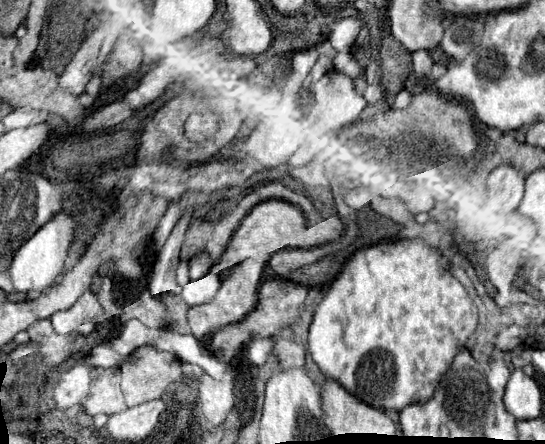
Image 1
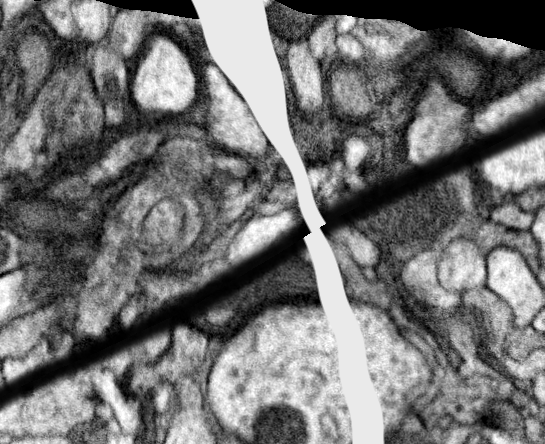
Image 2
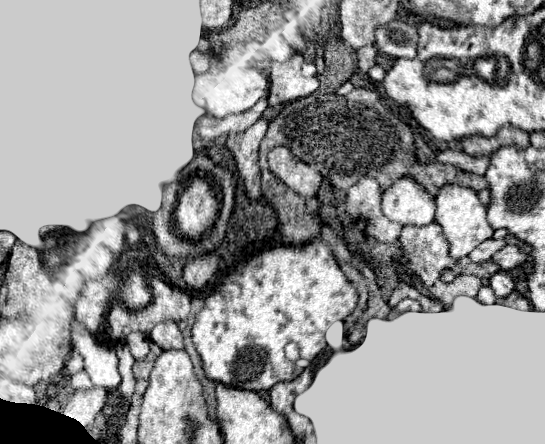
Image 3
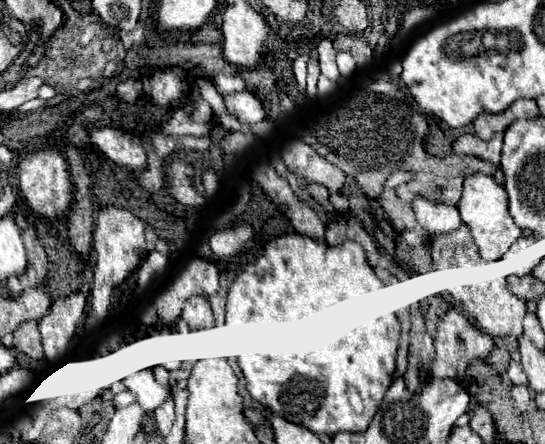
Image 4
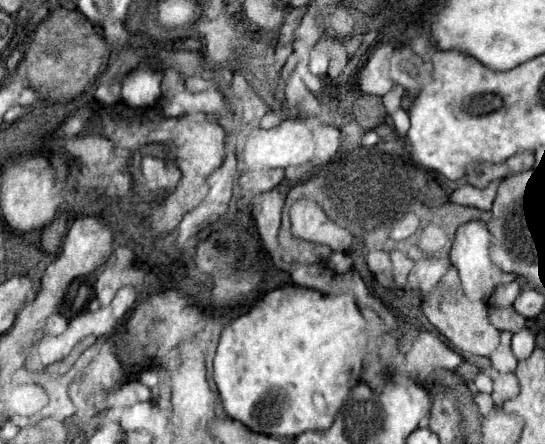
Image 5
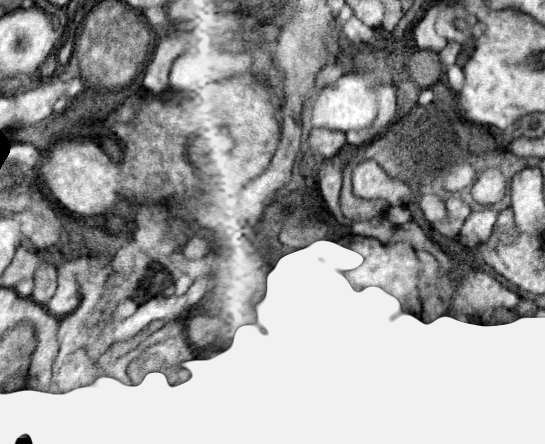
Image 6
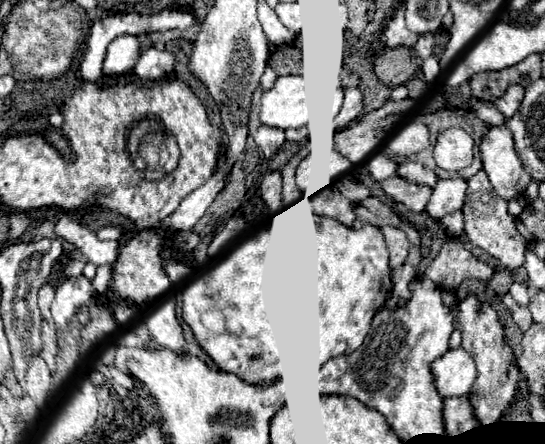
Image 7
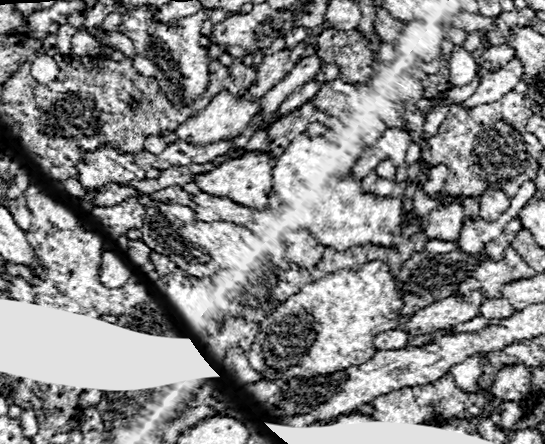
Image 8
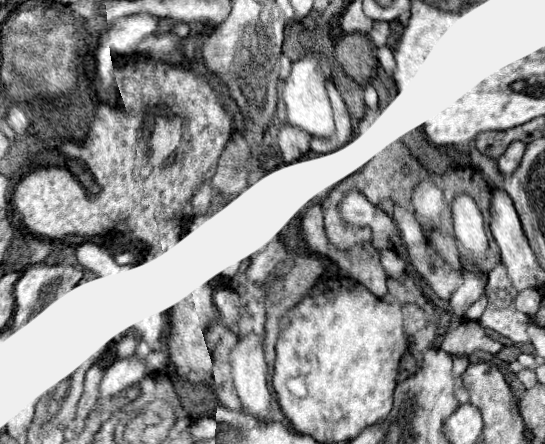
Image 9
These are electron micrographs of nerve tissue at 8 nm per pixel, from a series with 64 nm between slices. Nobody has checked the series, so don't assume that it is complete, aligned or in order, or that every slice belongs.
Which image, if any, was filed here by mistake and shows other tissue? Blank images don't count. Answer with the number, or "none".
8

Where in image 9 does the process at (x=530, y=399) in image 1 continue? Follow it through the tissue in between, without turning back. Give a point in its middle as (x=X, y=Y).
(x=463, y=425)

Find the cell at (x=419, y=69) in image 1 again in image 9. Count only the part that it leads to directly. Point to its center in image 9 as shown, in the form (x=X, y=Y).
(x=381, y=31)

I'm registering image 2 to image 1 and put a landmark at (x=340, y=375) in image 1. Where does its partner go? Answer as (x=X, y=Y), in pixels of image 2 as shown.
(x=239, y=426)

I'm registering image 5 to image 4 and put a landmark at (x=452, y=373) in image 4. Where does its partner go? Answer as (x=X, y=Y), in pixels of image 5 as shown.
(x=420, y=382)

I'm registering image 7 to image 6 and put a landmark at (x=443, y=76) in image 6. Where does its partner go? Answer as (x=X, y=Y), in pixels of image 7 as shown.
(x=419, y=71)

